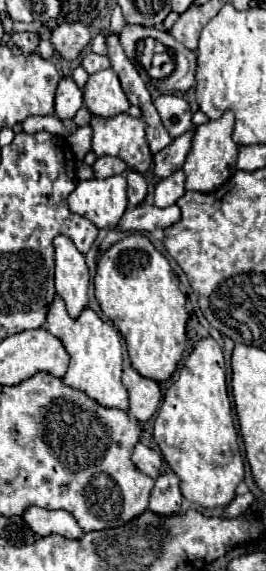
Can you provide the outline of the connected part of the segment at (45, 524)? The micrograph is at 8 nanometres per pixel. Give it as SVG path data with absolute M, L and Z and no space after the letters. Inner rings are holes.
M30 507L24 513L24 521L34 529L36 535L62 535L66 539L82 539L84 531L68 511L48 511L42 507Z

